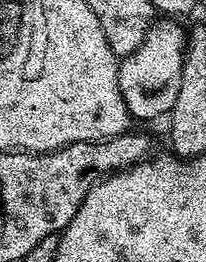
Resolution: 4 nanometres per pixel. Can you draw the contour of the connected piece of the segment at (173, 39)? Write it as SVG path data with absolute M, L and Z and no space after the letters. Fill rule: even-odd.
M161 16L154 21L149 27L145 38L139 44L139 48L135 48L133 54L126 54L119 62L119 86L121 95L129 108L130 115L134 119L137 118L157 118L168 115L175 104L175 96L179 96L179 82L181 73L185 64L185 44L187 41L186 27L181 27L180 21L174 20L169 16Z

